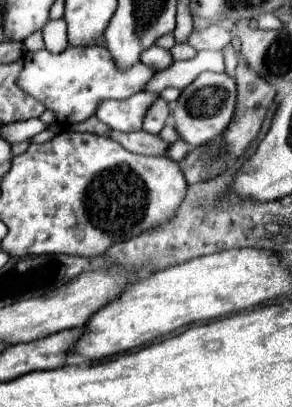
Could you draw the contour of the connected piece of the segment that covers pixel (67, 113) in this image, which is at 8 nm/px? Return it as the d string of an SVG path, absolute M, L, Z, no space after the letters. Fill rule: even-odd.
M68 46L59 54L26 53L24 69L18 77L18 85L28 95L42 101L56 113L58 123L82 123L96 113L96 107L106 99L128 99L142 91L152 77L152 67L134 63L128 71L112 65L112 55L102 46Z

